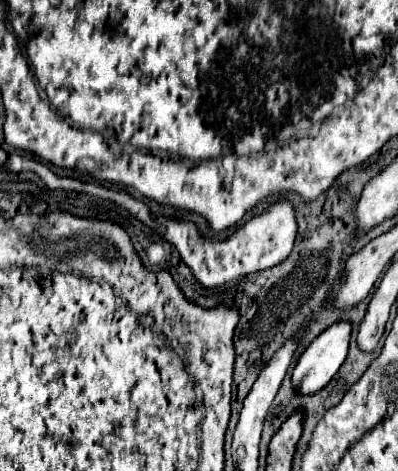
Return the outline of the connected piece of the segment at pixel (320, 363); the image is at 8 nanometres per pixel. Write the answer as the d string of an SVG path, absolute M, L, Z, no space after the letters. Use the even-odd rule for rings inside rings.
M338 321L306 347L292 371L292 385L298 393L316 393L330 383L346 359L350 331L350 321Z

